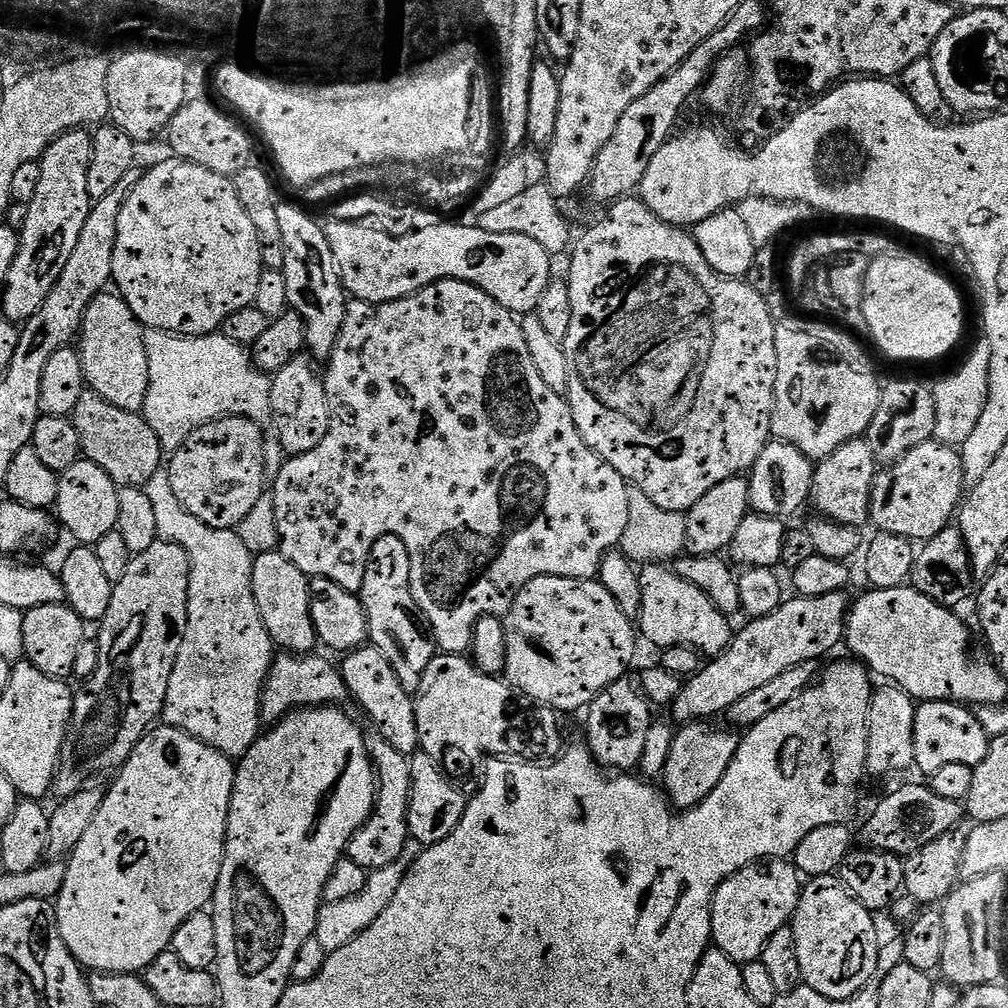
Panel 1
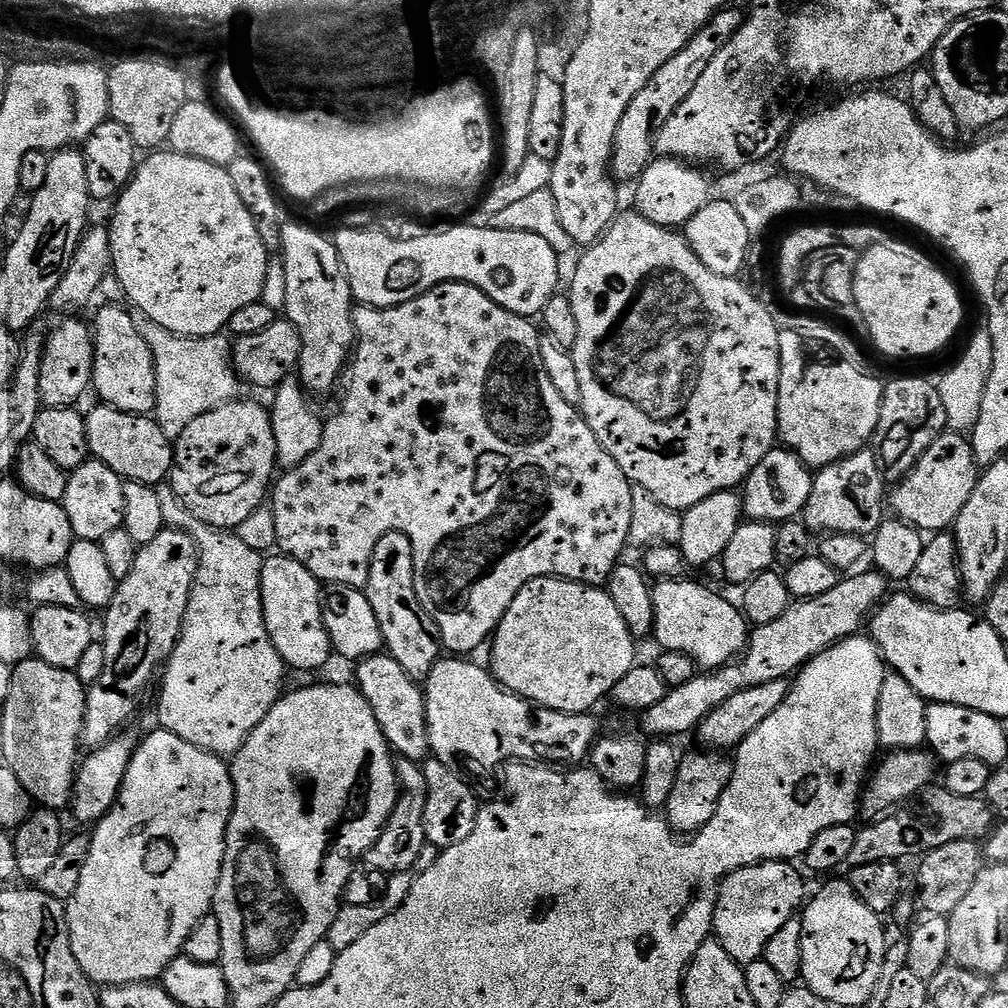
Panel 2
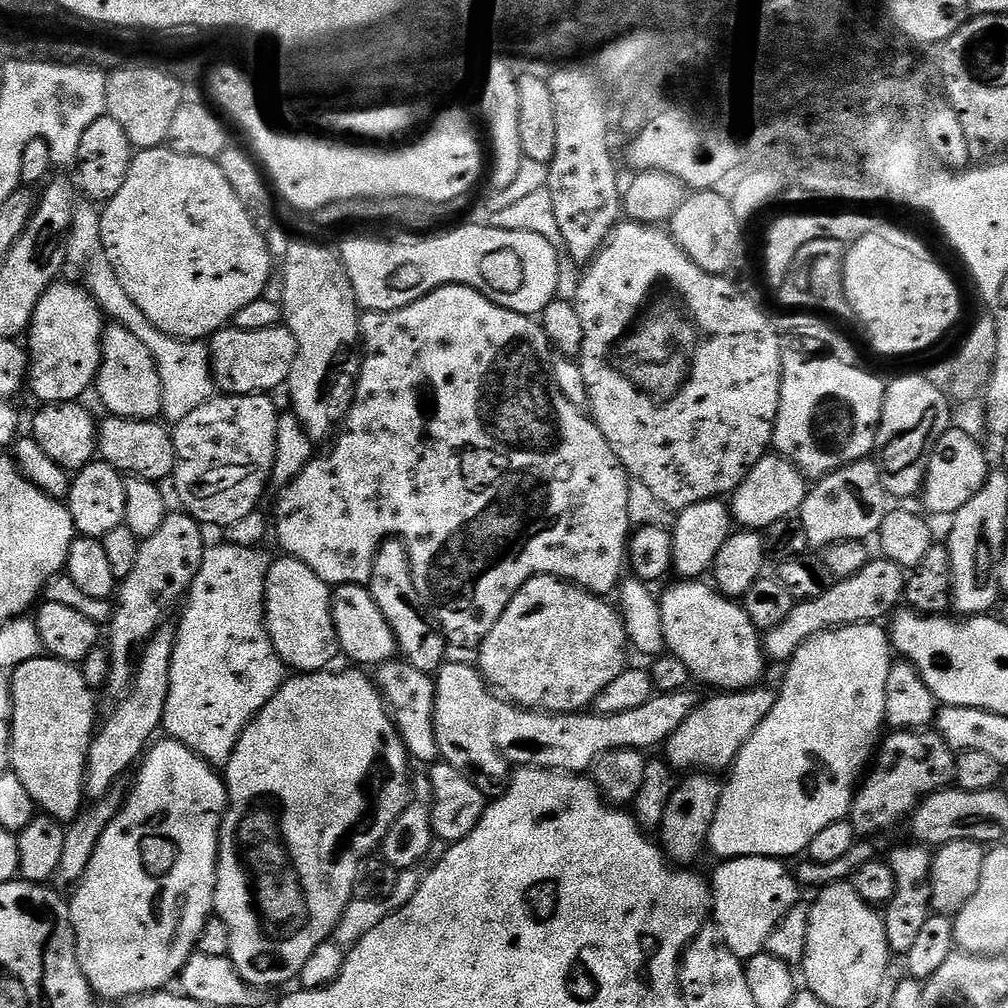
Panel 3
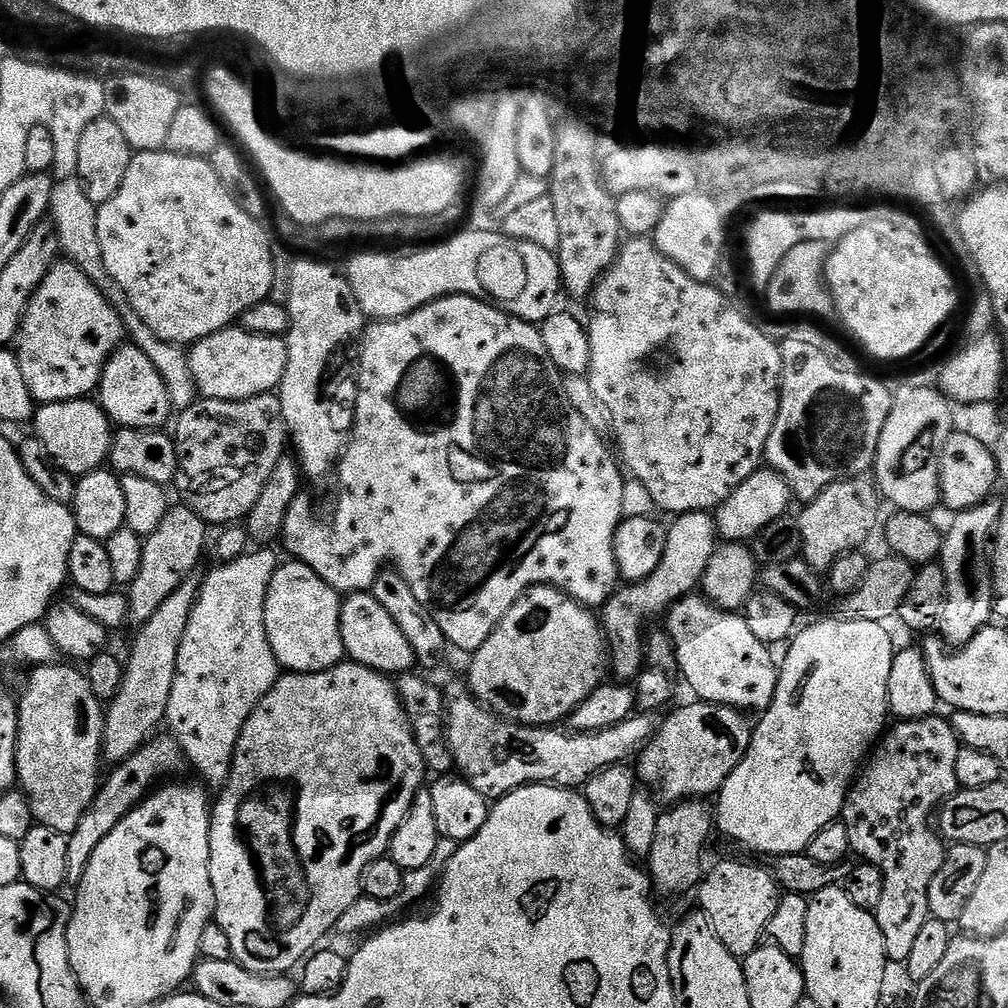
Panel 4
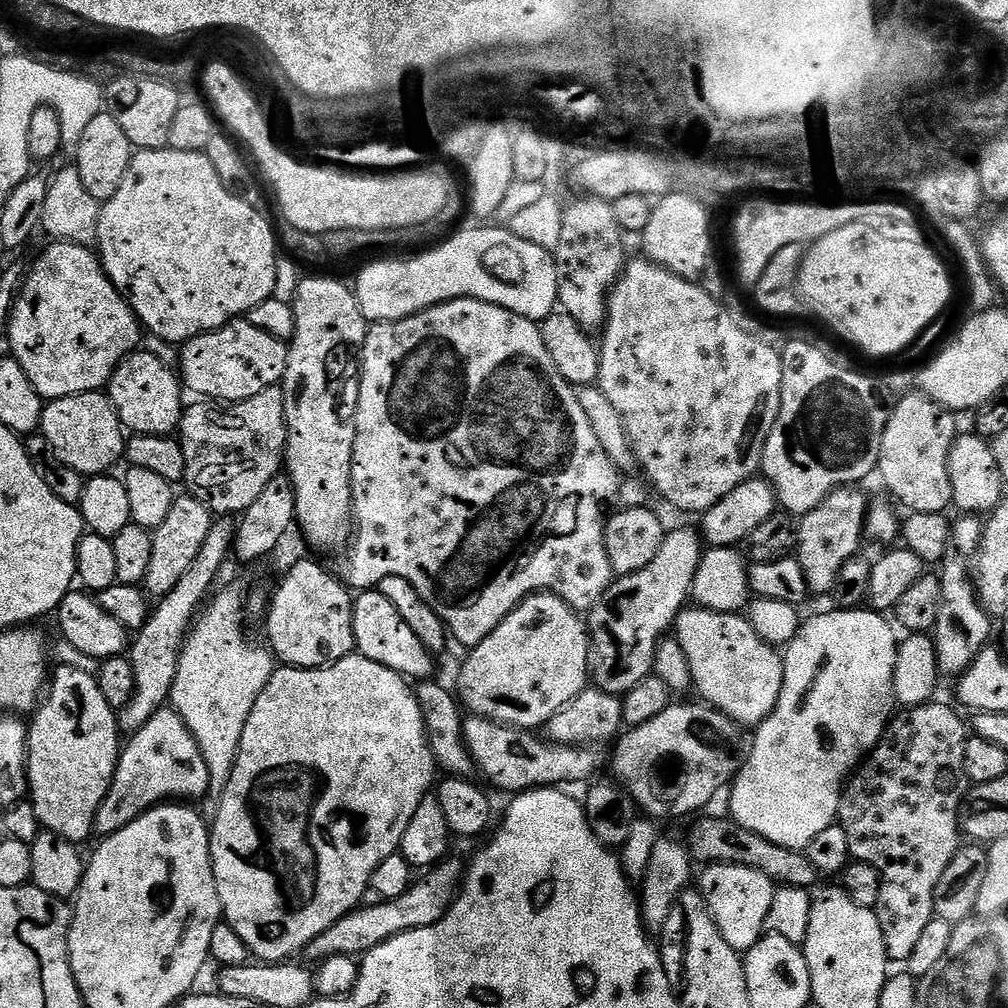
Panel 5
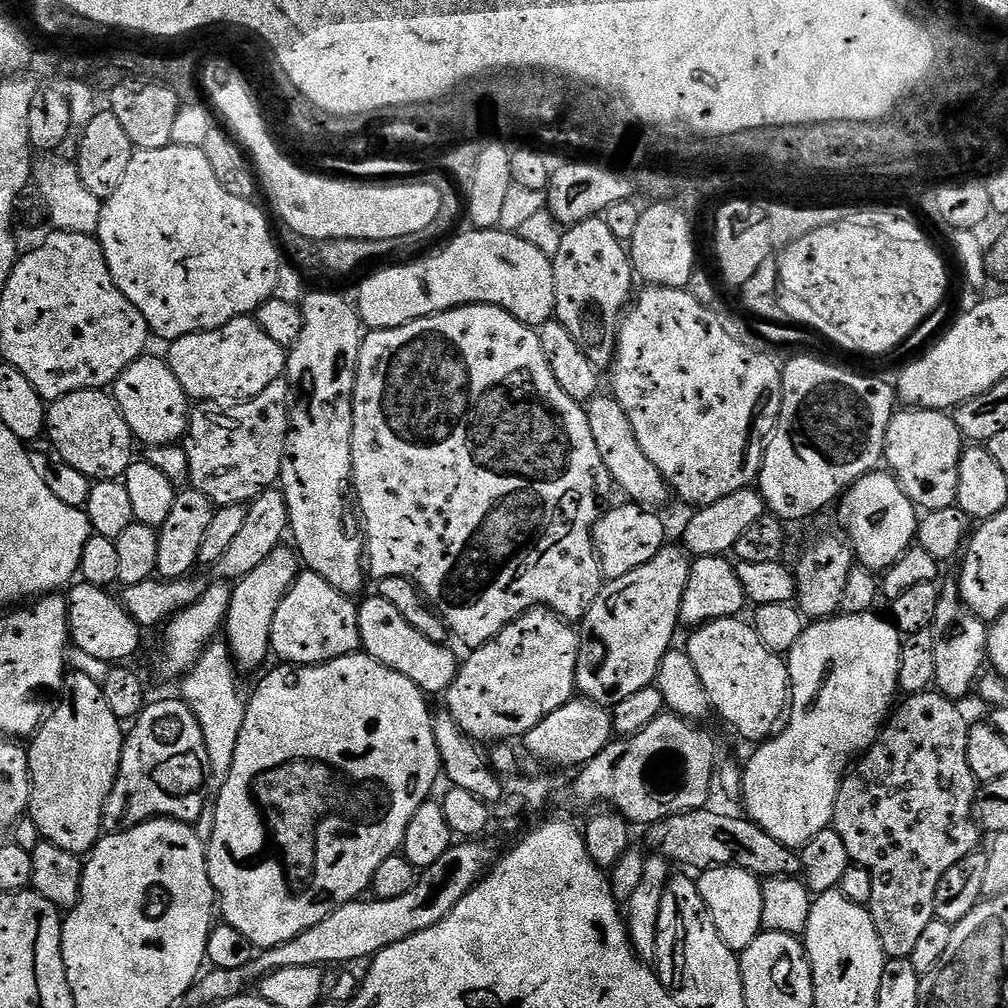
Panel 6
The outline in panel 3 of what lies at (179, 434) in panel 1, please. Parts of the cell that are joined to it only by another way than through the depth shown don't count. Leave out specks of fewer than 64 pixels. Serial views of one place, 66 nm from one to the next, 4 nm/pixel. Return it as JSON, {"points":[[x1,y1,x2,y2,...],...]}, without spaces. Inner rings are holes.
{"points":[[80,202,72,210,72,225,68,231,68,245,66,254,67,263,72,264,78,271,84,272,85,280,83,287,96,300,101,312,111,323,121,324,154,358,158,366,158,374,162,378,162,416,165,421,175,422,186,418,193,410,198,410,207,400,214,395,214,381,212,379,212,362,210,359,210,348,207,343,195,340,179,340,177,336,166,334,134,306,130,294,122,290,122,282,114,274,114,266,106,258,106,250,102,246,102,230,100,229,100,212,91,203]]}

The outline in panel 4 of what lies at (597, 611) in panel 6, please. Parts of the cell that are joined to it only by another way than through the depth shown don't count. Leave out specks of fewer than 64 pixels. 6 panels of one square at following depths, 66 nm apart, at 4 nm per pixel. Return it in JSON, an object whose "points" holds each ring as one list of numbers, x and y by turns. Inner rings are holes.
{"points":[[685,512,677,515,673,524,667,525,666,550,662,550,662,562,658,570,645,580,637,580,621,587,602,609,602,627,606,652,610,657,610,672,617,681,632,682,646,664,644,646,646,627,644,620,651,616,663,617,672,605,691,596,703,585,706,566,714,558,718,547,716,521,707,512]]}

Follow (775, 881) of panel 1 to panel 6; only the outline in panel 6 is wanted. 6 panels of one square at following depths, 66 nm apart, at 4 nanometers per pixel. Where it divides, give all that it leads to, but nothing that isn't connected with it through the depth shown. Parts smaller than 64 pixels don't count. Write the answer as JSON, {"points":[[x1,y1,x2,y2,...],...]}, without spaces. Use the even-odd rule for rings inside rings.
{"points":[[713,866,699,873,698,883,702,902,706,902,710,918,714,918,714,926,718,926,718,935,722,942,730,946,734,953,742,953,754,938,762,931,762,890,761,877,755,876,741,868]]}

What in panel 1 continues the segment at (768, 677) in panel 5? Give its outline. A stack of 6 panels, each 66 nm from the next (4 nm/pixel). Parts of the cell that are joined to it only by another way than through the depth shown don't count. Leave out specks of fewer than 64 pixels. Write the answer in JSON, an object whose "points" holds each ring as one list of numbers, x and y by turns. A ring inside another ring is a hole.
{"points":[[652,562,639,569,643,606,638,617,638,628,643,639,645,636,657,650,690,646,700,649,705,657,719,656,732,643,733,621,710,598,706,598,698,586,686,582,675,571,668,569,667,572,664,568,667,567,663,563]]}

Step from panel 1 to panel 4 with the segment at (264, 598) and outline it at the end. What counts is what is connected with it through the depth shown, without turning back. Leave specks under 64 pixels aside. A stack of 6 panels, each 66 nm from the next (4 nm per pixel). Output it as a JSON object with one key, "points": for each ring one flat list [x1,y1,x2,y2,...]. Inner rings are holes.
{"points":[[299,562,281,563,264,603,264,625,270,650,285,673,325,672,345,659,340,625,341,593,336,592,310,566]]}

